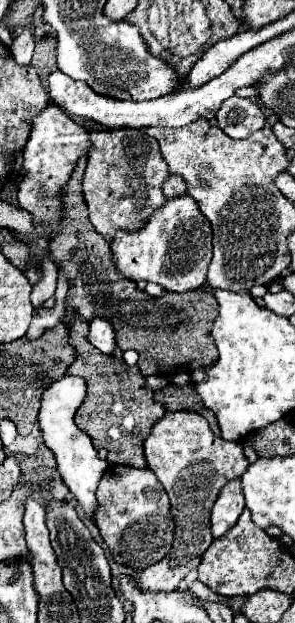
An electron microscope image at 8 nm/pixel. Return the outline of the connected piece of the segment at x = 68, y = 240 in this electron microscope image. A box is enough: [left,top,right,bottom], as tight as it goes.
[51,157,219,377]

